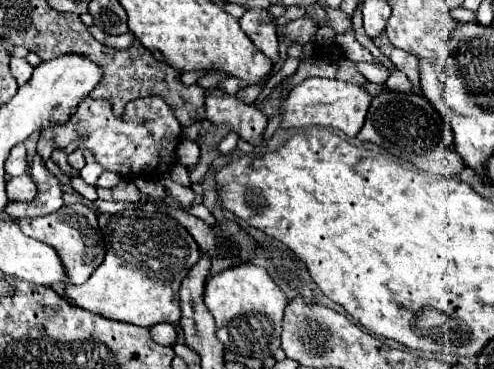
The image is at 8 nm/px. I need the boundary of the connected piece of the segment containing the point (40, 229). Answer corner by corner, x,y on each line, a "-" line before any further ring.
82,203
66,205
52,215
34,217
34,219
20,219
20,229
24,235
34,237
42,243
48,243
50,247
56,249
56,253
62,259
62,265
68,273
68,283
72,283
72,285
86,283
88,277
94,273
94,269
104,261
106,245
104,245
100,227
98,227
96,213
90,211

